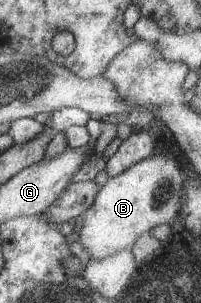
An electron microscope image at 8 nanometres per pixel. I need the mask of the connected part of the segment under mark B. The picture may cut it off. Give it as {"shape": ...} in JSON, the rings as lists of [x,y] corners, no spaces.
{"shape":[[[155,150],[152,156],[137,162],[128,170],[108,179],[104,185],[100,186],[93,203],[83,212],[84,222],[82,222],[77,241],[88,250],[90,260],[101,261],[120,251],[131,251],[134,238],[140,236],[142,232],[148,232],[154,226],[161,224],[175,225],[180,210],[180,190],[183,190],[182,182],[184,182],[184,176],[176,161],[178,160],[170,154],[170,151],[158,153]]]}

